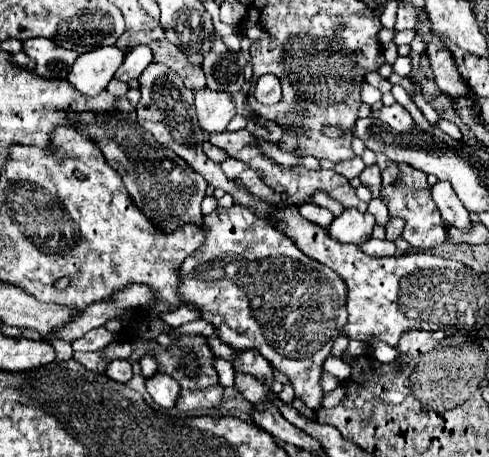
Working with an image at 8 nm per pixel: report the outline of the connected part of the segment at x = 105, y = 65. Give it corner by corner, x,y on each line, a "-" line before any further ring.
102,46
100,50
80,54
68,72
68,82
84,96
96,96
106,90
122,62
124,52
118,46

